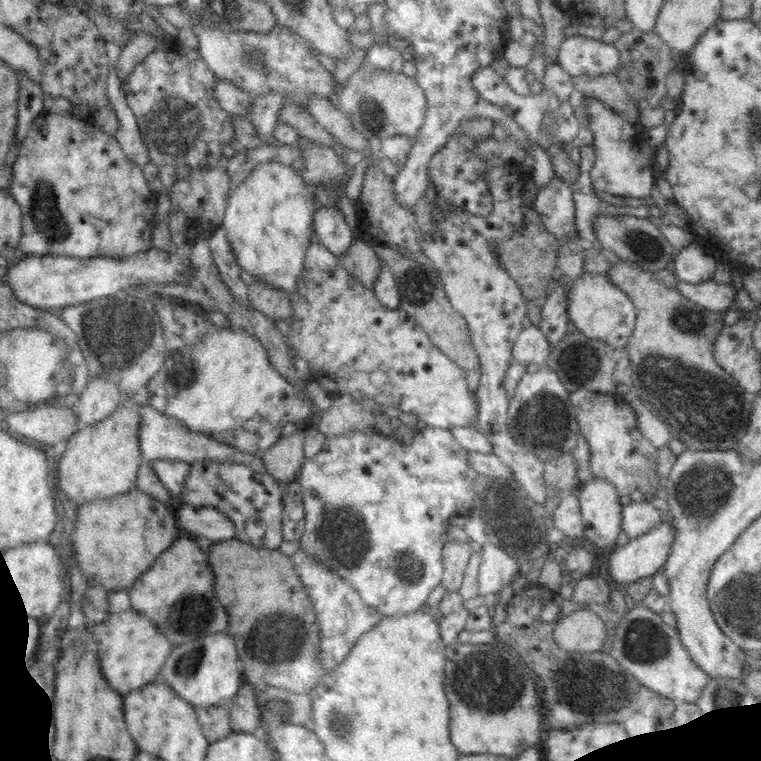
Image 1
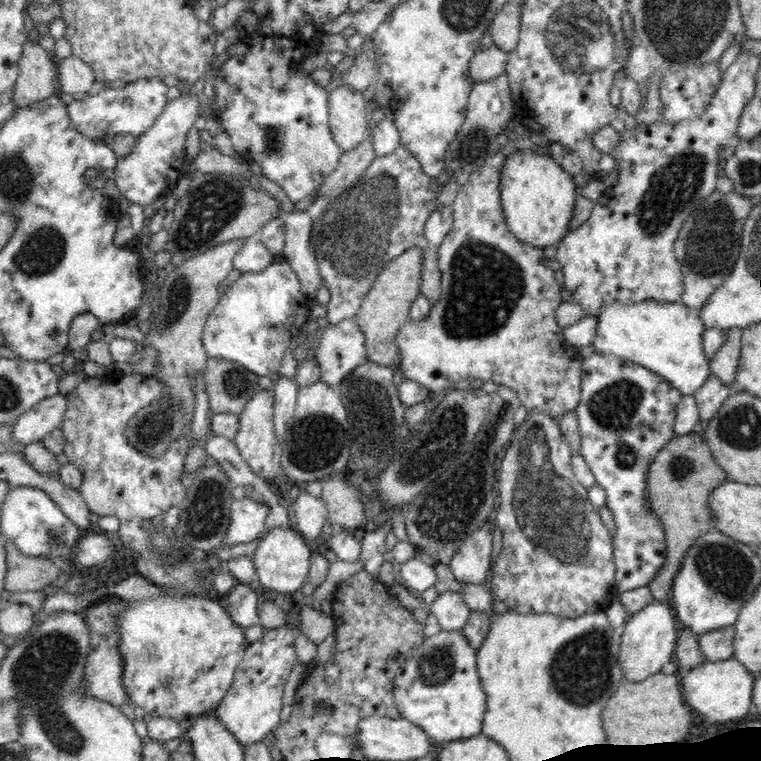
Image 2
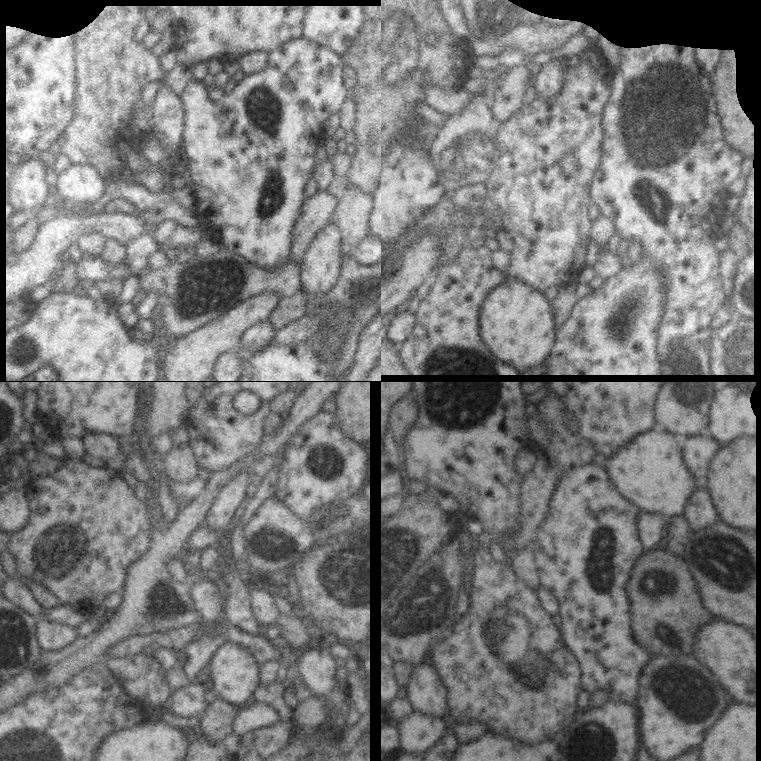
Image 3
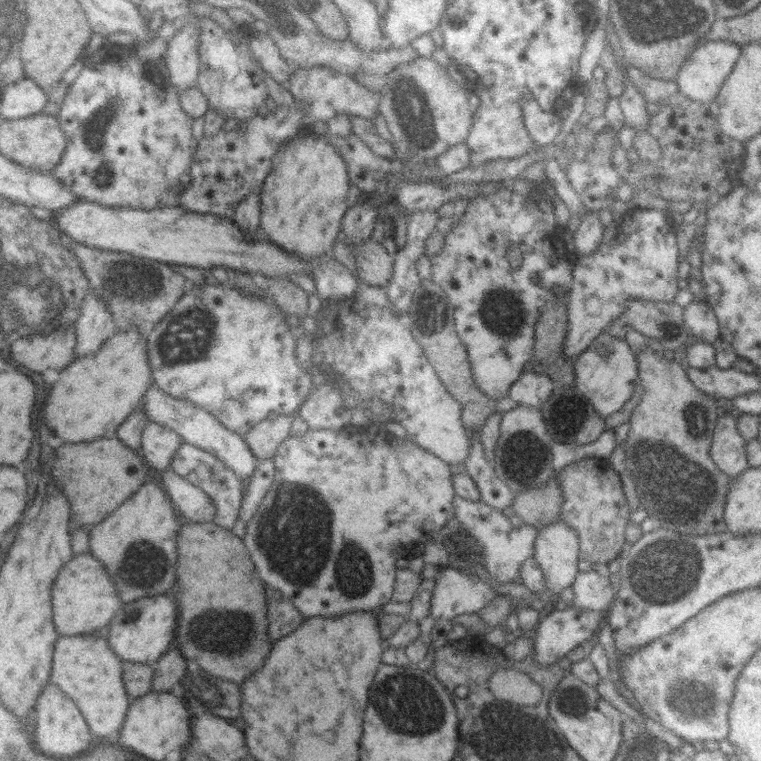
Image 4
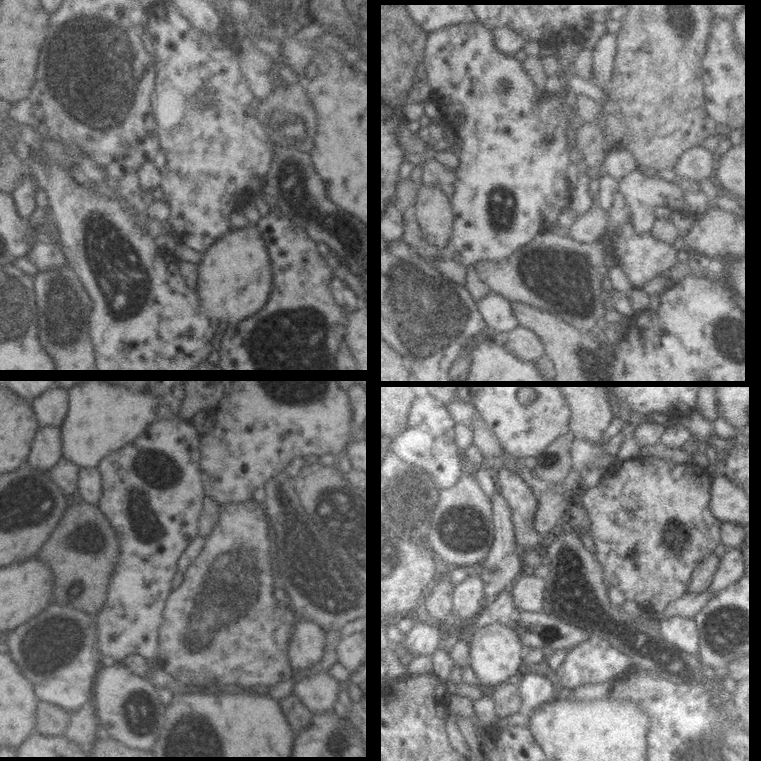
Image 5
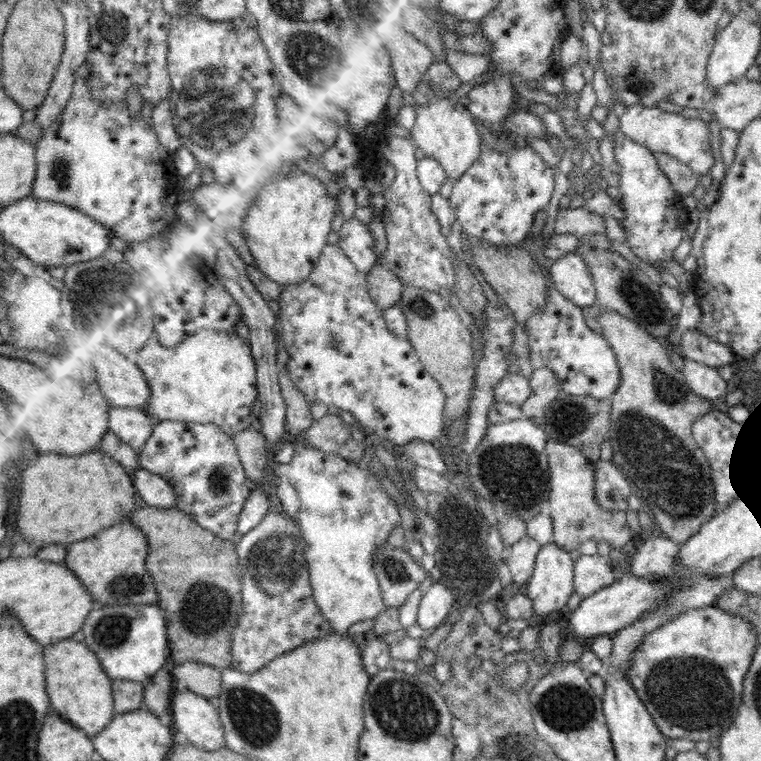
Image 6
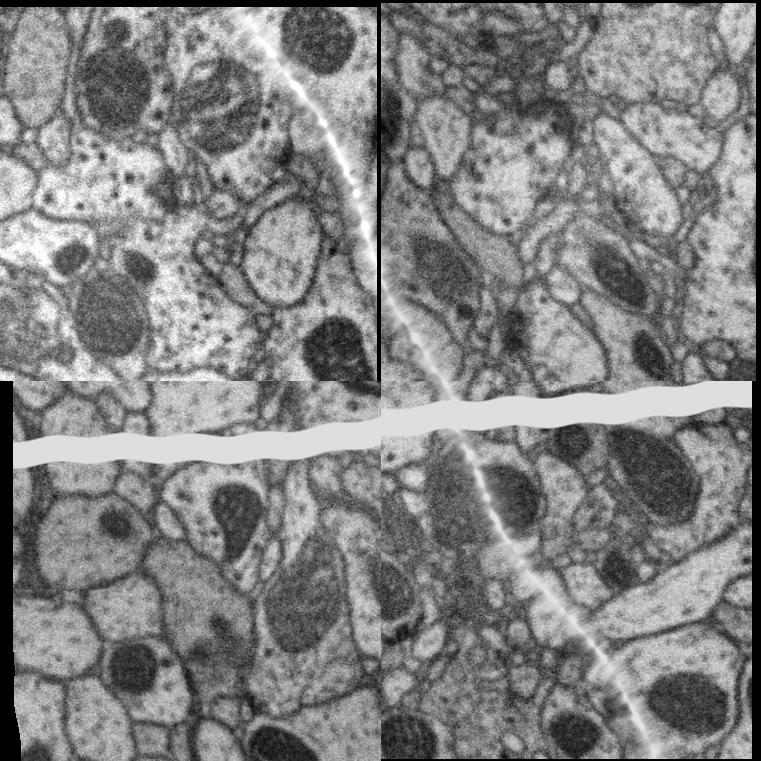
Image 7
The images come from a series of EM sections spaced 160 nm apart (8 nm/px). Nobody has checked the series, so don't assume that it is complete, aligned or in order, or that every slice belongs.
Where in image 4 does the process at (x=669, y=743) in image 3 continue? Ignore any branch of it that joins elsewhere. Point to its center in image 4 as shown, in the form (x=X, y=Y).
(x=144, y=630)

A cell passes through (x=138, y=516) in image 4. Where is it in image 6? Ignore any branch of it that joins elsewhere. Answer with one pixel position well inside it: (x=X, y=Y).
(x=112, y=566)

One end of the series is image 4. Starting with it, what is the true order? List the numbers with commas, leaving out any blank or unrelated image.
4, 1, 6, 7, 2, 5, 3

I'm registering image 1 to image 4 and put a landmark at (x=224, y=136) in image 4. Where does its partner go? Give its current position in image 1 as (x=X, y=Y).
(x=183, y=161)

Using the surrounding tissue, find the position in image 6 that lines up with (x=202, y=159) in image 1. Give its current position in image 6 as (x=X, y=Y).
(x=240, y=144)

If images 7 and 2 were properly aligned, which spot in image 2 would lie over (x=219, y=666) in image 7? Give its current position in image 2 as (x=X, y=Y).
(x=635, y=561)

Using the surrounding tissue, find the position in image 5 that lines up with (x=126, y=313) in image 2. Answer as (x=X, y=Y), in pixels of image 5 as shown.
(x=658, y=395)

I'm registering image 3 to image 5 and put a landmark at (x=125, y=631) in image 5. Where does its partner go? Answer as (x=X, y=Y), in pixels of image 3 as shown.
(x=603, y=670)

